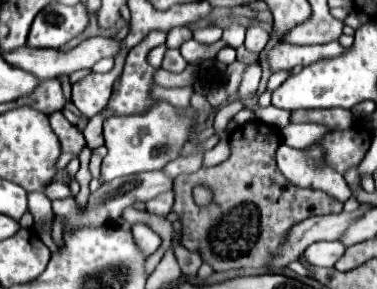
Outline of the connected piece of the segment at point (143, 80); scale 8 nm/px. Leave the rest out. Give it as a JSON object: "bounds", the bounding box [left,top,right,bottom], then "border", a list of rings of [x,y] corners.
{"bounds":[108,32,166,116],"border":[[[150,32],[138,46],[134,46],[128,52],[120,90],[108,102],[108,108],[112,108],[114,116],[142,114],[154,104],[154,100],[148,96],[154,70],[146,62],[146,56],[154,46],[164,44],[164,40],[166,40],[164,32]]]}

